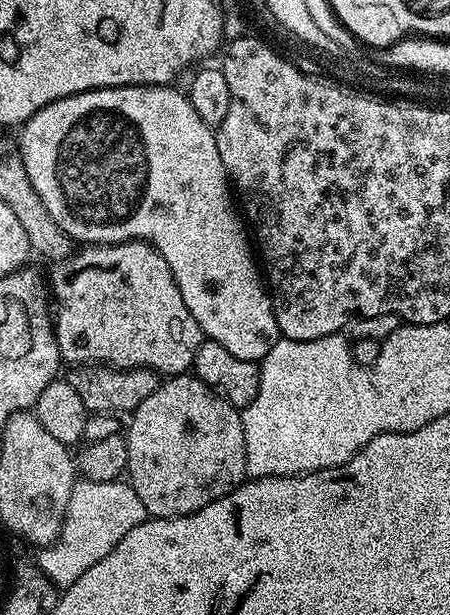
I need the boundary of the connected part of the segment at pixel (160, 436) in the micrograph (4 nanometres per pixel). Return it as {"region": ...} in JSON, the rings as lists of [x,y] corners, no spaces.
{"region":[[[189,372],[166,377],[157,390],[133,410],[127,422],[125,443],[129,449],[127,481],[135,488],[139,500],[143,500],[146,515],[155,518],[194,514],[236,490],[247,478],[241,410],[223,400]]]}

